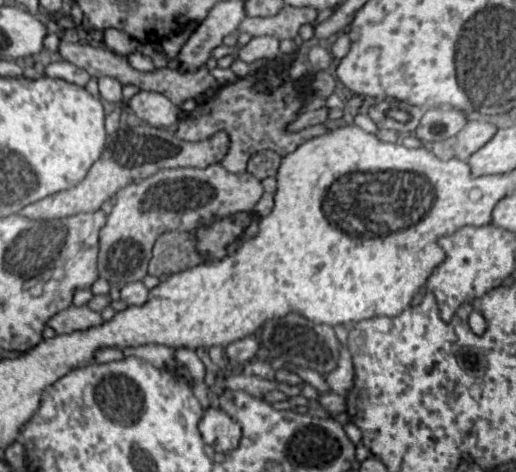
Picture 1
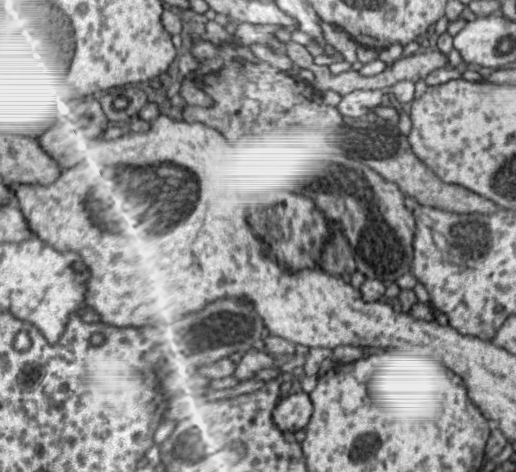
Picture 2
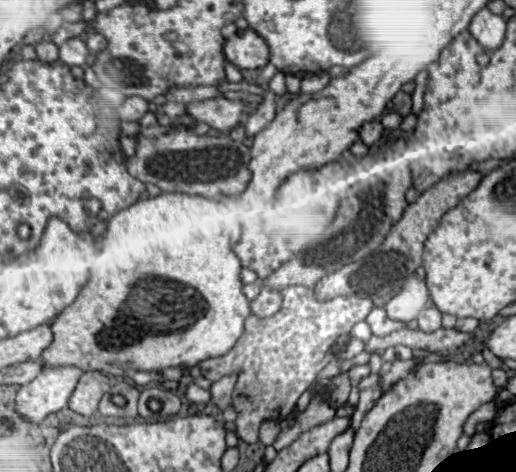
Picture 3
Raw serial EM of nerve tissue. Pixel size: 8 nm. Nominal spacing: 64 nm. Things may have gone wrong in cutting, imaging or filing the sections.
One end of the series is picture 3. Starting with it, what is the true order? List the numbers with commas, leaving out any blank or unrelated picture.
3, 2, 1

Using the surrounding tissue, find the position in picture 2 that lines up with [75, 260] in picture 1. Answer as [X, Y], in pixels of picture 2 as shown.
[428, 253]

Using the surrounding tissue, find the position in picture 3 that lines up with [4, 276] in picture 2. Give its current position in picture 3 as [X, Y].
[4, 307]

